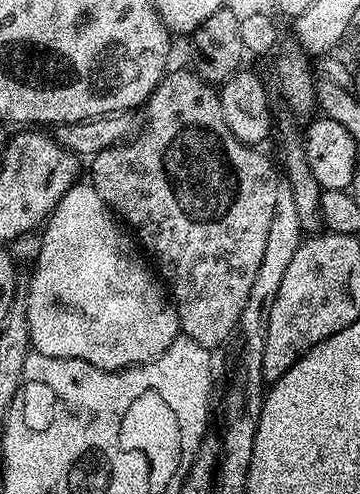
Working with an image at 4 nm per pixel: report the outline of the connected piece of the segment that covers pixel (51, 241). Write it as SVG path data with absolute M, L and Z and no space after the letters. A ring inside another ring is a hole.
M76 184L60 199L54 211L46 219L44 229L41 231L41 234L43 233L42 244L38 248L38 260L34 264L34 275L30 278L30 291L27 292L26 299L24 299L30 345L37 353L44 356L84 360L101 370L124 370L128 366L141 366L144 362L150 362L154 358L160 357L173 344L174 339L179 337L178 311L174 309L173 301L168 297L163 283L159 281L155 271L148 265L139 243L131 237L127 227L119 221L114 211L106 205L106 201L94 191L93 185L82 185Z

